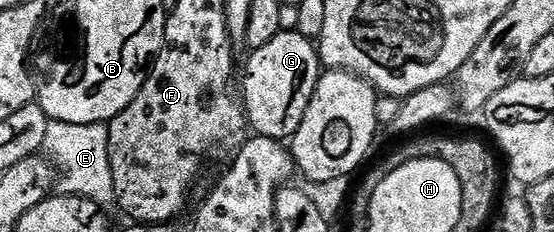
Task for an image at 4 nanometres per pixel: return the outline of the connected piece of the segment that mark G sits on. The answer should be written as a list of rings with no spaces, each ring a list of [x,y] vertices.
[[[282,29],[266,45],[255,48],[248,59],[248,72],[244,75],[244,95],[242,106],[246,112],[247,122],[253,127],[256,135],[266,135],[269,139],[281,141],[291,140],[296,134],[298,125],[302,125],[302,117],[306,117],[306,109],[316,92],[316,86],[322,74],[320,52],[317,44],[307,39],[303,33],[295,29]]]

